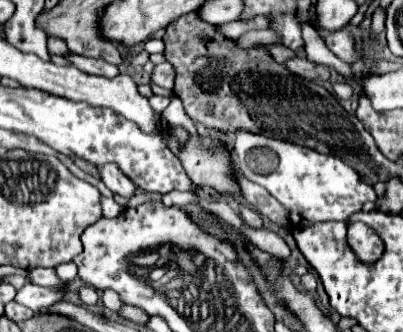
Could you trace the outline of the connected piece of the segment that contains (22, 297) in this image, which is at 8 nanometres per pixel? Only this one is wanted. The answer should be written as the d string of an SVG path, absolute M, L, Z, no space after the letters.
M26 284L24 288L18 290L16 294L16 302L34 310L34 312L40 312L40 308L48 308L52 306L54 302L62 300L64 296L60 296L60 292L50 292L50 288L40 288L36 284Z

